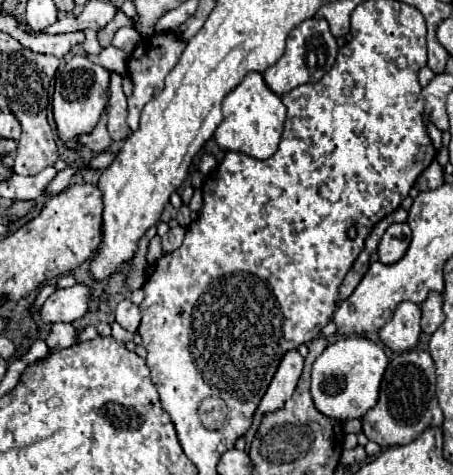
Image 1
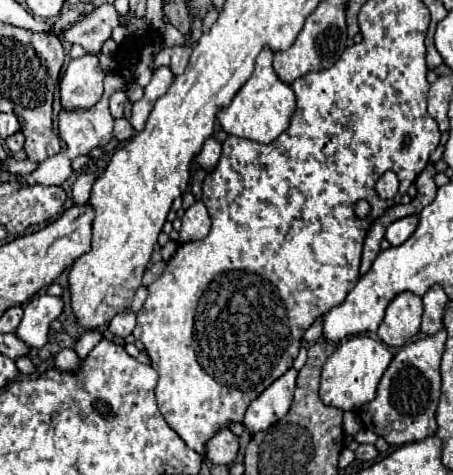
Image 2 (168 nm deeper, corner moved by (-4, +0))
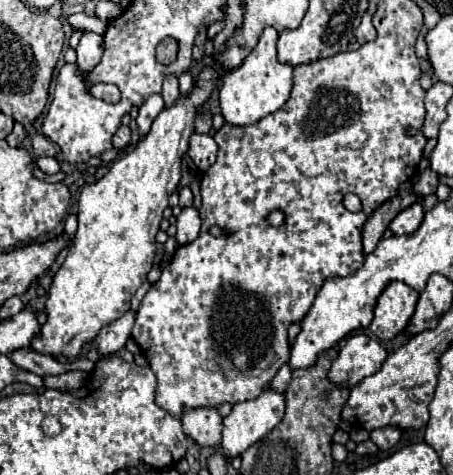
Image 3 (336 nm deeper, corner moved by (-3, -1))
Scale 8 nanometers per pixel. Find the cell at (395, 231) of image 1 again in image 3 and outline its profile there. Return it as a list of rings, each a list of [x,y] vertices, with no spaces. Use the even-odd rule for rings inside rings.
[[[412,204],[406,210],[402,210],[390,224],[390,230],[398,236],[402,234],[412,234],[420,224],[422,224],[422,216],[424,216],[424,208],[422,204]]]

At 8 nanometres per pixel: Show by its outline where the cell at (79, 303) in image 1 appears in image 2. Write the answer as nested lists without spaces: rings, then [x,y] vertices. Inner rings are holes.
[[[41,295],[25,307],[25,315],[15,335],[29,347],[43,347],[47,343],[49,323],[63,313],[63,299],[55,295]]]

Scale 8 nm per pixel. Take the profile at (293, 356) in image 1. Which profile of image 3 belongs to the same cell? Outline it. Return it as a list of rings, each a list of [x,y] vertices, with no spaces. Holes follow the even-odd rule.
[[[266,388],[258,398],[246,400],[232,406],[232,412],[224,418],[224,430],[222,430],[222,448],[226,456],[240,456],[246,448],[250,448],[254,442],[264,438],[284,416],[284,396],[278,392],[272,392]]]

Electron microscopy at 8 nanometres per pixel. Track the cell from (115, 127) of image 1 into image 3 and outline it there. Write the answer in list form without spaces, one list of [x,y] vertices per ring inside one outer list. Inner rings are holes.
[[[120,126],[118,132],[114,134],[114,148],[126,148],[132,140],[132,134],[130,134],[130,128],[128,126]]]

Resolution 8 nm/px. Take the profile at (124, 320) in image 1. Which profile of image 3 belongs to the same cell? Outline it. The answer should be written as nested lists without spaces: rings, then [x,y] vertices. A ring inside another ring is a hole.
[[[126,312],[122,318],[118,318],[116,322],[104,326],[94,344],[96,344],[96,350],[102,354],[102,356],[110,356],[110,354],[116,354],[118,350],[124,348],[126,340],[130,338],[130,330],[132,330],[132,324],[134,324],[134,312]]]

